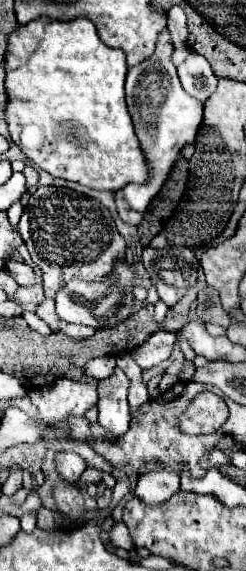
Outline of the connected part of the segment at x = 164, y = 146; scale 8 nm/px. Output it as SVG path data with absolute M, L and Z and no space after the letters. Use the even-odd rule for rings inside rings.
M165 28L157 40L155 56L151 56L151 60L141 62L139 66L131 66L125 82L127 108L133 118L135 134L139 138L149 168L149 180L145 184L127 184L123 188L127 204L137 212L145 212L151 198L161 190L183 146L195 142L197 130L203 122L203 104L183 90L177 78L177 70L169 60L171 52L173 52L173 42L169 30Z

